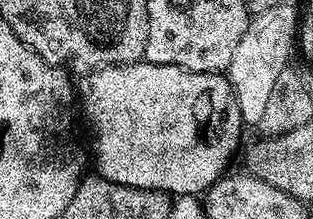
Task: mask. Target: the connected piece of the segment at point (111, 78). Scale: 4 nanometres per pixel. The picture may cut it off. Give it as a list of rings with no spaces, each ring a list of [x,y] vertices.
[[[140,60],[124,66],[103,66],[100,70],[93,70],[89,74],[82,75],[78,81],[77,98],[81,106],[83,102],[83,114],[87,117],[88,124],[91,125],[92,136],[95,137],[93,166],[99,169],[96,170],[98,177],[122,186],[132,186],[142,190],[161,190],[168,196],[202,195],[218,178],[224,177],[225,171],[228,169],[226,166],[230,164],[231,157],[234,156],[235,149],[239,146],[239,129],[244,129],[245,126],[235,99],[235,90],[231,87],[226,73],[193,72],[173,64],[153,64],[146,60]]]

